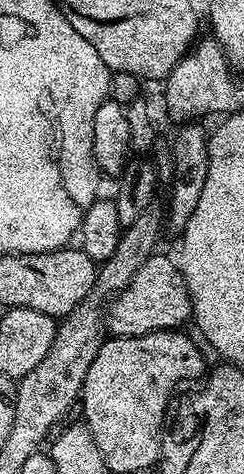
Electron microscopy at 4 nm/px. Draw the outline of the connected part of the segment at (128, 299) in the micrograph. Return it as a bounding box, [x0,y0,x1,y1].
[108,253,191,339]

